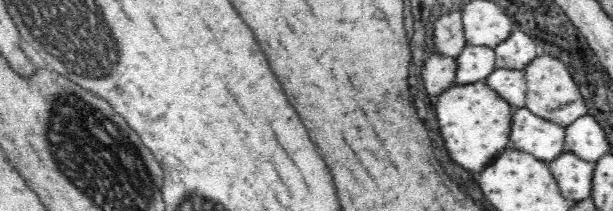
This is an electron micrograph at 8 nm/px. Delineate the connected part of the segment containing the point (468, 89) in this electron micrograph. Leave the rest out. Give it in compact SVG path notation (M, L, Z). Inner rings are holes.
M484 81L463 86L454 85L447 89L447 92L437 96L439 102L435 104L435 112L439 116L439 126L445 138L445 146L451 154L451 158L463 166L465 170L471 172L481 172L491 165L492 161L500 155L501 152L511 146L511 124L513 124L513 106L509 104L499 93L495 92Z

